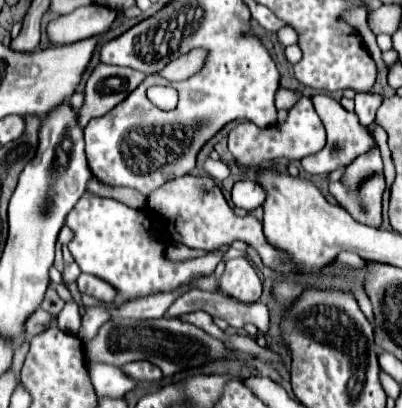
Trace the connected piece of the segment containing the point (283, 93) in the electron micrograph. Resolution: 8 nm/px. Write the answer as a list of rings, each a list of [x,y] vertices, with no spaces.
[[[278,89],[278,93],[276,93],[276,109],[278,111],[286,111],[296,103],[296,99],[298,99],[296,93],[286,91],[286,89]]]

